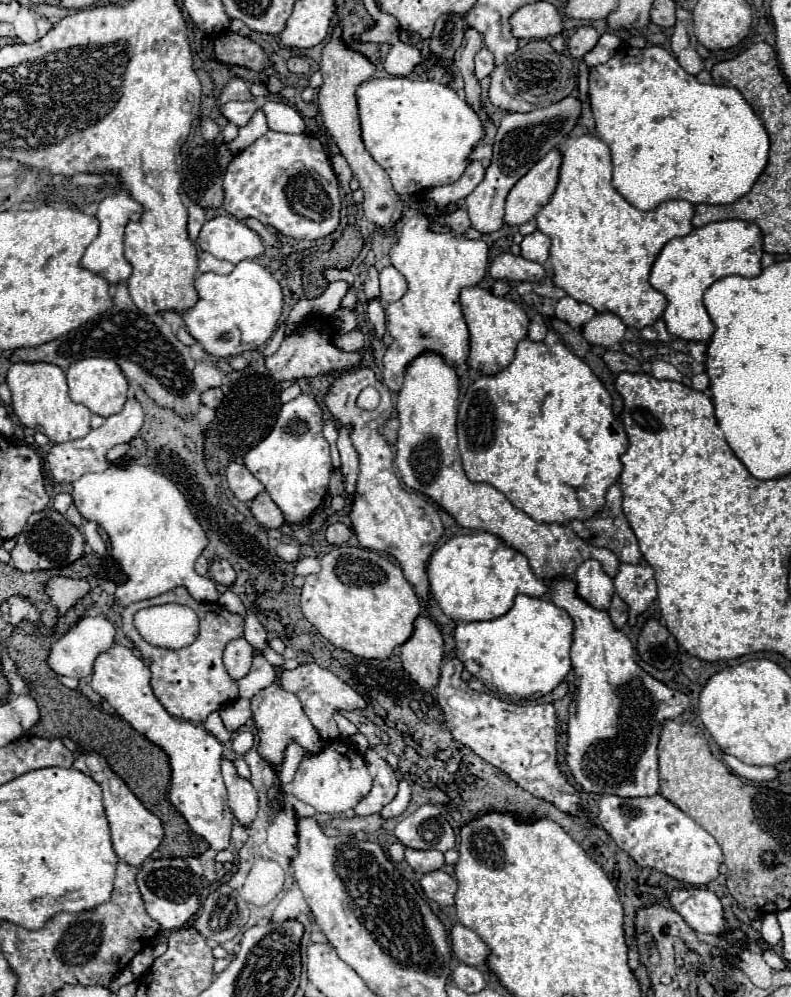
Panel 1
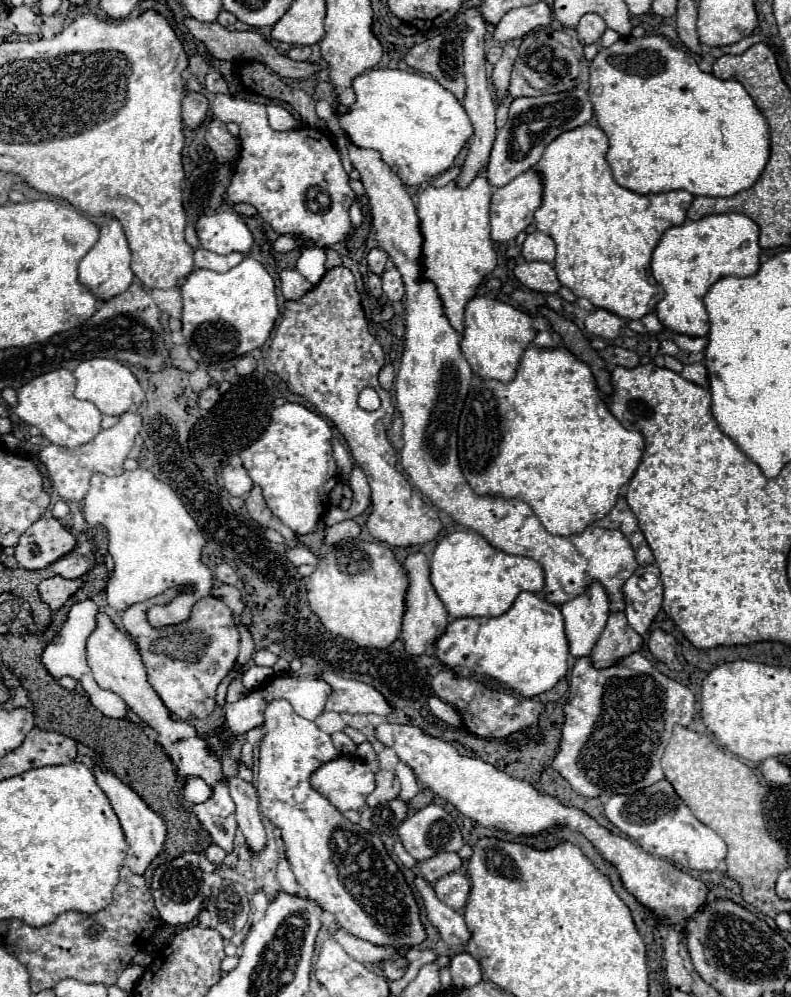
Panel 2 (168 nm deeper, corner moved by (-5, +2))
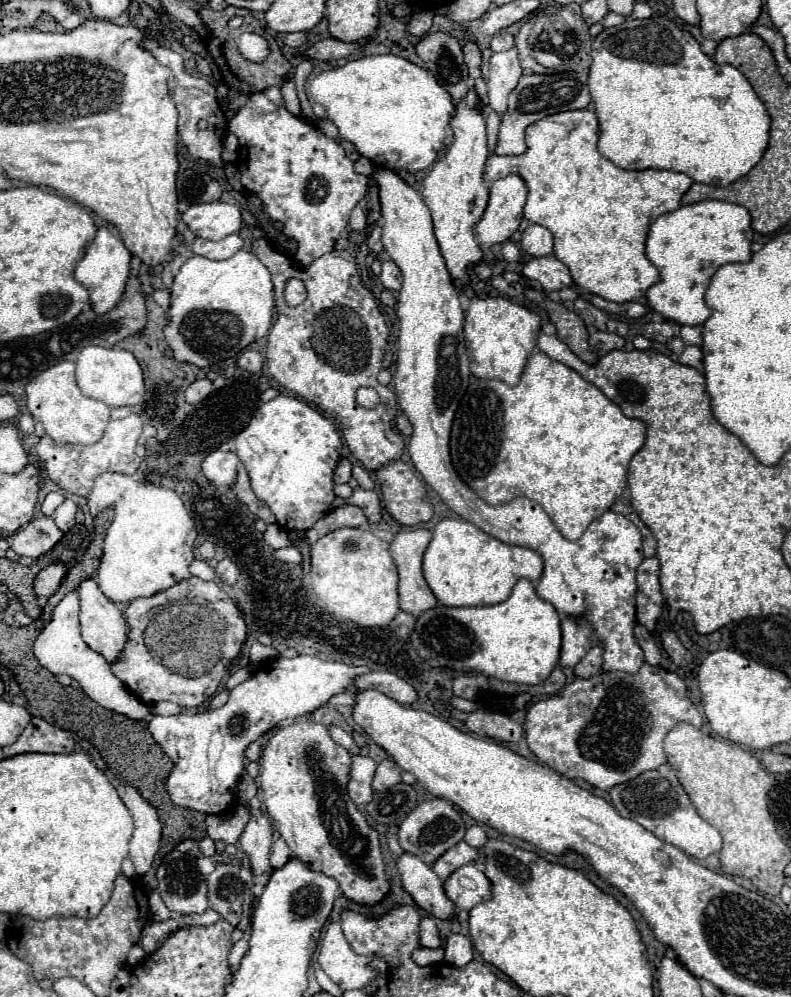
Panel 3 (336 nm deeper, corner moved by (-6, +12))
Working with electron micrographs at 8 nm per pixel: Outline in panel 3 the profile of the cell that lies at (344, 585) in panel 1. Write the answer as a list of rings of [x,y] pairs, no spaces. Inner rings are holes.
[[[337,529],[311,545],[311,589],[325,603],[325,607],[357,623],[359,627],[387,627],[399,613],[397,601],[397,565],[389,553],[389,543],[363,529]]]

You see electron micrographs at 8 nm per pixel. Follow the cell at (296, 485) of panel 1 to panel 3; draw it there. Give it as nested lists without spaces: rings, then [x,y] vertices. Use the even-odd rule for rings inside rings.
[[[279,395],[263,403],[249,421],[247,429],[235,437],[235,445],[237,445],[237,457],[241,459],[251,477],[253,493],[263,503],[267,503],[267,507],[273,511],[281,527],[305,531],[313,527],[329,511],[329,505],[335,499],[333,469],[341,459],[343,441],[337,427],[329,419],[325,419],[319,411],[315,411],[311,405],[289,395]]]

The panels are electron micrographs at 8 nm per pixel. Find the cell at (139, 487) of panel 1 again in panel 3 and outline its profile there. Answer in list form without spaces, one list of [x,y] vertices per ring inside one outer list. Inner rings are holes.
[[[141,469],[133,475],[101,473],[95,479],[87,505],[93,516],[107,508],[115,511],[97,573],[105,597],[115,603],[129,603],[137,597],[151,597],[191,577],[189,565],[195,561],[193,543],[197,539],[197,529],[181,497],[173,489],[147,483]]]

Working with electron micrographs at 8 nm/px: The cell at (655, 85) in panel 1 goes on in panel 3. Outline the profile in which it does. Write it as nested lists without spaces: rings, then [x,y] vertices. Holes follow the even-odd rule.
[[[655,15],[655,17],[649,17],[649,19],[627,19],[619,27],[603,29],[593,41],[591,57],[593,57],[593,63],[591,63],[591,69],[589,69],[589,93],[591,93],[595,113],[597,113],[597,119],[599,119],[599,127],[601,127],[599,151],[611,163],[615,163],[619,169],[625,169],[625,171],[645,171],[645,169],[677,171],[677,173],[689,175],[695,183],[725,187],[725,185],[737,181],[739,177],[747,175],[761,161],[761,157],[767,149],[767,143],[769,143],[769,113],[767,113],[765,105],[761,103],[761,99],[757,97],[757,93],[753,91],[753,87],[749,85],[749,81],[745,79],[745,75],[739,69],[735,69],[733,65],[717,65],[715,61],[711,61],[701,51],[699,43],[689,35],[689,31],[679,29],[667,17]]]

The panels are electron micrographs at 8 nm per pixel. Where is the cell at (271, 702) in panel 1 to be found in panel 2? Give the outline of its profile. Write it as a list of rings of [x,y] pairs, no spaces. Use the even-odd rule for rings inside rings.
[[[276,699],[268,703],[264,711],[264,719],[266,719],[264,723],[266,735],[260,743],[260,761],[258,761],[260,809],[262,815],[276,829],[280,829],[286,847],[286,857],[290,861],[298,885],[302,885],[308,899],[314,899],[318,905],[322,905],[324,911],[330,911],[350,935],[356,935],[374,945],[394,945],[402,953],[402,957],[394,961],[386,961],[382,965],[382,971],[384,977],[390,981],[400,979],[408,967],[408,961],[404,957],[406,949],[426,939],[422,921],[418,917],[418,905],[414,901],[410,887],[406,885],[396,863],[388,857],[380,837],[374,833],[366,833],[366,829],[362,829],[360,825],[350,823],[322,793],[310,787],[310,775],[324,763],[338,757],[338,751],[334,749],[330,735],[318,729],[314,721],[300,717],[284,699]]]

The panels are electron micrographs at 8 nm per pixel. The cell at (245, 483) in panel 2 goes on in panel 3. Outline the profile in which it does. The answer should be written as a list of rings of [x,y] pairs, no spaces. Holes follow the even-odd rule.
[[[213,451],[205,457],[203,461],[203,475],[219,485],[233,485],[237,479],[237,465],[239,457],[235,453],[223,453],[223,451]]]

